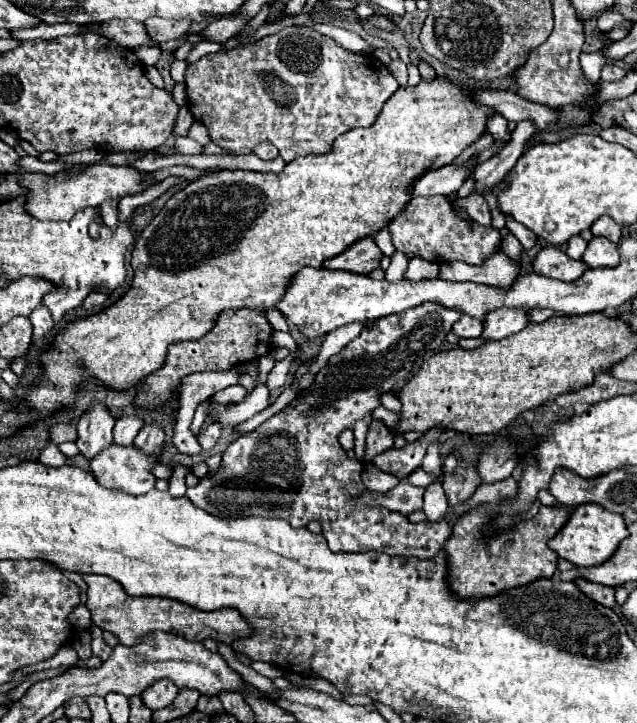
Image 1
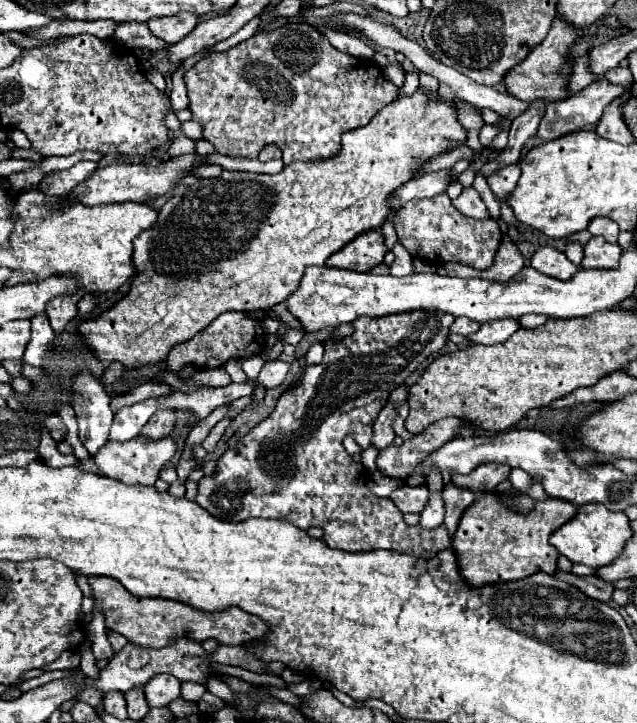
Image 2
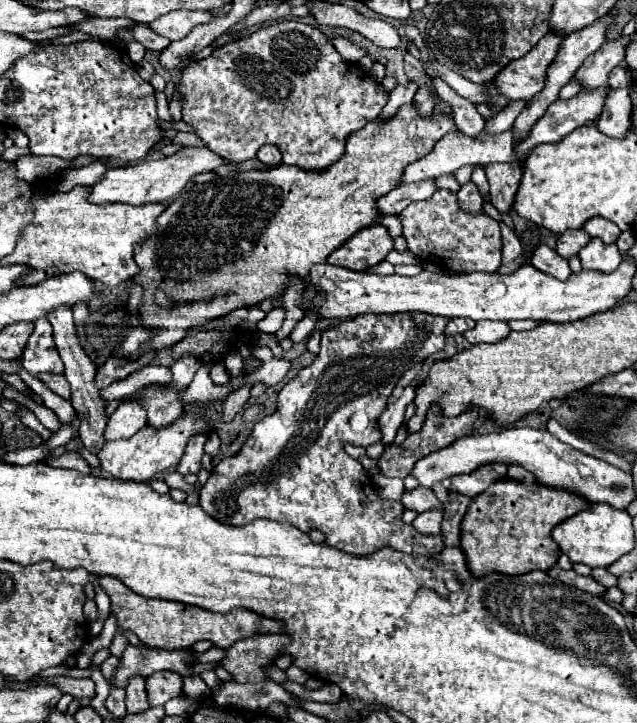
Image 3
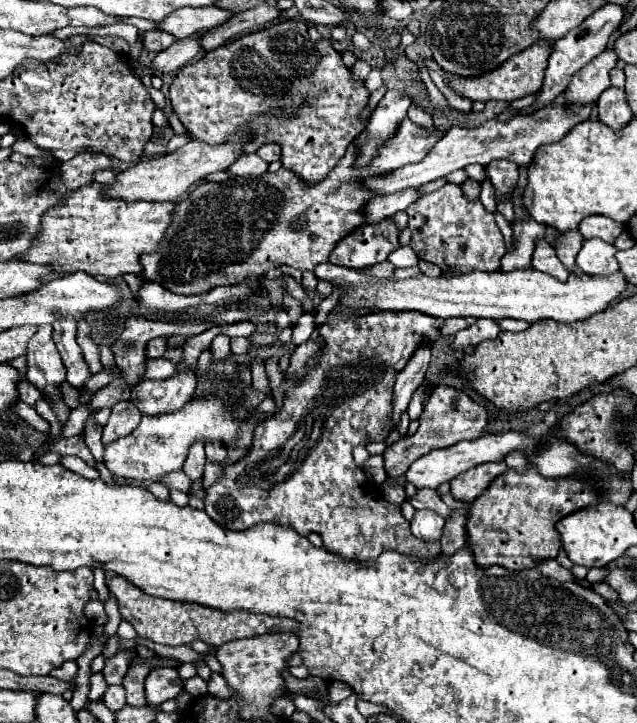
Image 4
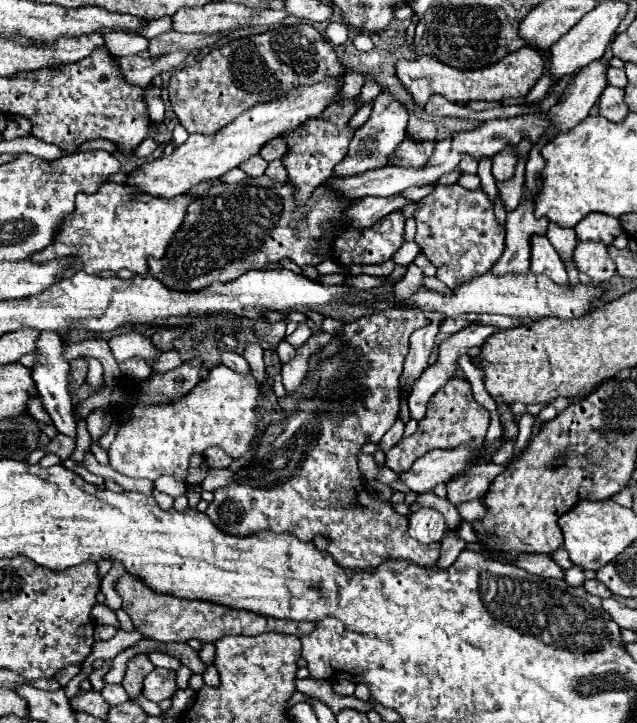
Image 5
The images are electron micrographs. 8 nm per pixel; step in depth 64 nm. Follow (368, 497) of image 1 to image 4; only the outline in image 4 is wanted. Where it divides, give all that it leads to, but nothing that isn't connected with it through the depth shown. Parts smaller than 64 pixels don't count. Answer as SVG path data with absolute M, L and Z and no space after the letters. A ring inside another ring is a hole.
M424 488L424 490L416 490L416 494L412 498L408 498L408 502L416 508L416 510L434 510L438 512L440 516L448 518L450 516L450 508L440 500L438 492L436 490L430 490L430 488Z

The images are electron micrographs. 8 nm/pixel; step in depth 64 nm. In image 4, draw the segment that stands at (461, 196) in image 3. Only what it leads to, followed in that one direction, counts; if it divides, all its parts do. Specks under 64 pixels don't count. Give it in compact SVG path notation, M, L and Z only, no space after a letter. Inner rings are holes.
M468 178L462 184L462 190L466 194L466 200L478 200L478 196L480 196L480 184L476 180L472 180L472 178Z

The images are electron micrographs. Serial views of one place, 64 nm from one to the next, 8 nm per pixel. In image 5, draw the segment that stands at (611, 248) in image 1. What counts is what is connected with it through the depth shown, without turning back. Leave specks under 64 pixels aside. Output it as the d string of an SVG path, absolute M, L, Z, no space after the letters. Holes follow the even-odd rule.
M578 242L574 250L574 262L580 272L588 274L594 282L608 282L614 274L614 262L608 256L608 246L600 242Z

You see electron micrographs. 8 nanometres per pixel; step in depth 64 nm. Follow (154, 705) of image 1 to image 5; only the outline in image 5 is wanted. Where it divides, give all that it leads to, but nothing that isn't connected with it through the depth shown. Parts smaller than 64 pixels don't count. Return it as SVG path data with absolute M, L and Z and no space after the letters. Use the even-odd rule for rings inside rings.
M154 668L144 678L144 696L152 702L162 702L166 698L172 698L172 694L178 690L176 686L176 672L168 668Z

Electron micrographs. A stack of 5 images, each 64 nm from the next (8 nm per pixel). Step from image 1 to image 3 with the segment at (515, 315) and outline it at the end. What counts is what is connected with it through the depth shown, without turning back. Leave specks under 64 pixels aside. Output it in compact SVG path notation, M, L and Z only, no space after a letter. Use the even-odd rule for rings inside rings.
M476 322L476 328L472 328L470 332L464 332L464 338L470 342L470 344L480 344L480 342L488 342L488 344L494 344L498 340L504 340L508 334L510 334L510 326L506 322Z

